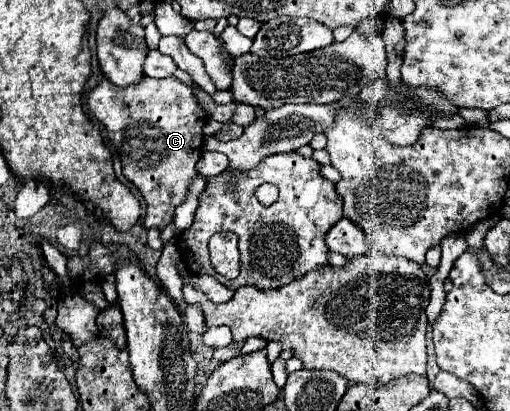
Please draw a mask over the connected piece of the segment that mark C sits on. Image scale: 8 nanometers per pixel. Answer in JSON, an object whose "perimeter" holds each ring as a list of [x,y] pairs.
{"perimeter":[[[102,77],[98,85],[88,93],[86,103],[92,115],[106,127],[108,139],[112,141],[112,145],[116,147],[122,159],[124,177],[132,181],[134,187],[146,199],[144,227],[146,229],[156,227],[162,231],[168,223],[172,223],[174,209],[180,203],[184,203],[184,199],[190,193],[190,183],[198,177],[196,161],[202,153],[202,143],[204,143],[202,127],[206,123],[206,113],[202,111],[196,97],[192,95],[192,89],[174,77],[166,77],[166,79],[142,77],[142,81],[126,87],[118,87],[110,79]]]}

